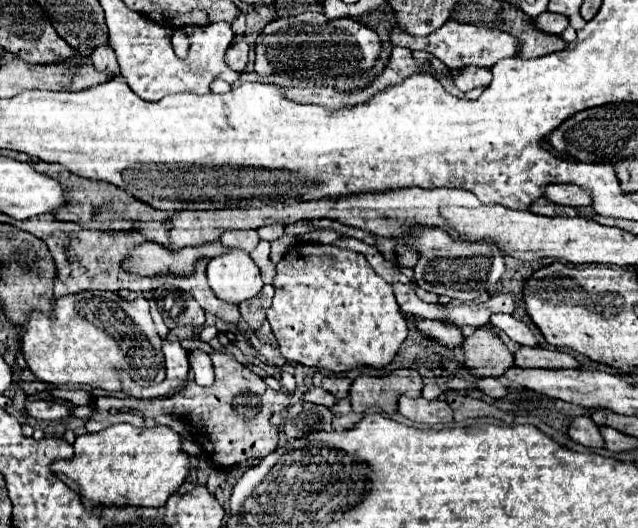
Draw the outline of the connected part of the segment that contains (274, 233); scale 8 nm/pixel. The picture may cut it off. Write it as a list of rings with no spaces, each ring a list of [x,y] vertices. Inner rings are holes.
[[[268,224],[268,226],[262,226],[258,228],[258,236],[262,240],[276,240],[284,234],[284,226],[282,224]]]

